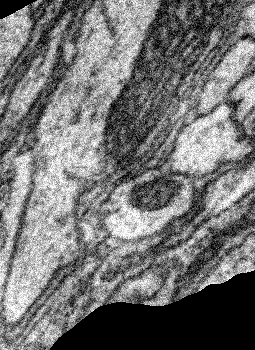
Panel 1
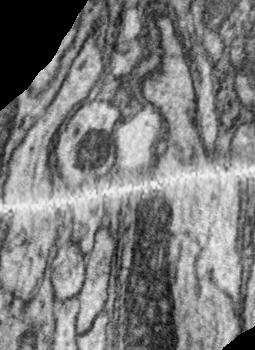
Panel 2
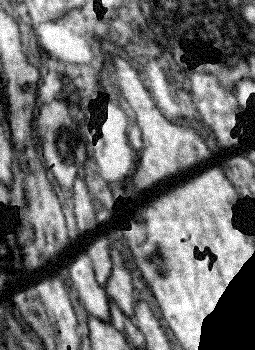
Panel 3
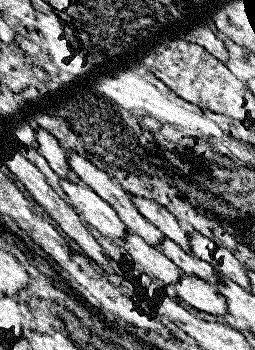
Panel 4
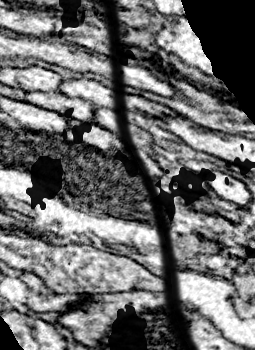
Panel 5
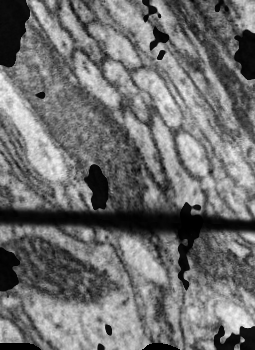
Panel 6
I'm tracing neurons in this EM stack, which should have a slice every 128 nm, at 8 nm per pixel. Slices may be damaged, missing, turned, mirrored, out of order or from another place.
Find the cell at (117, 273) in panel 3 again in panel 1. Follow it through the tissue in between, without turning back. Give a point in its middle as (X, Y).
(254, 17)

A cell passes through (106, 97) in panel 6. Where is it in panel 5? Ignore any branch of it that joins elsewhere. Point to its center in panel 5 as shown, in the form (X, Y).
(29, 116)

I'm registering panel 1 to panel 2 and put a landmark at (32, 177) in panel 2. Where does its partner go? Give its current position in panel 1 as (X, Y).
(205, 206)

